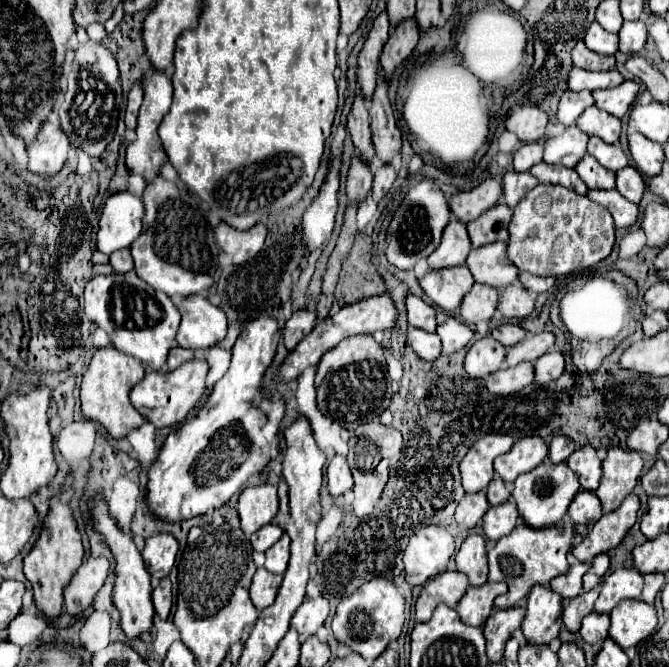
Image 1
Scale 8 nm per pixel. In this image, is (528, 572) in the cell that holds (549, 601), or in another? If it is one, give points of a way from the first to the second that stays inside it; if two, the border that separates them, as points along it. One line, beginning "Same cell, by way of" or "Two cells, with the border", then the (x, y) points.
Two cells, with the border (526, 598), (527, 595), (530, 593), (530, 590), (534, 587), (535, 583), (542, 583), (544, 586), (549, 585)

